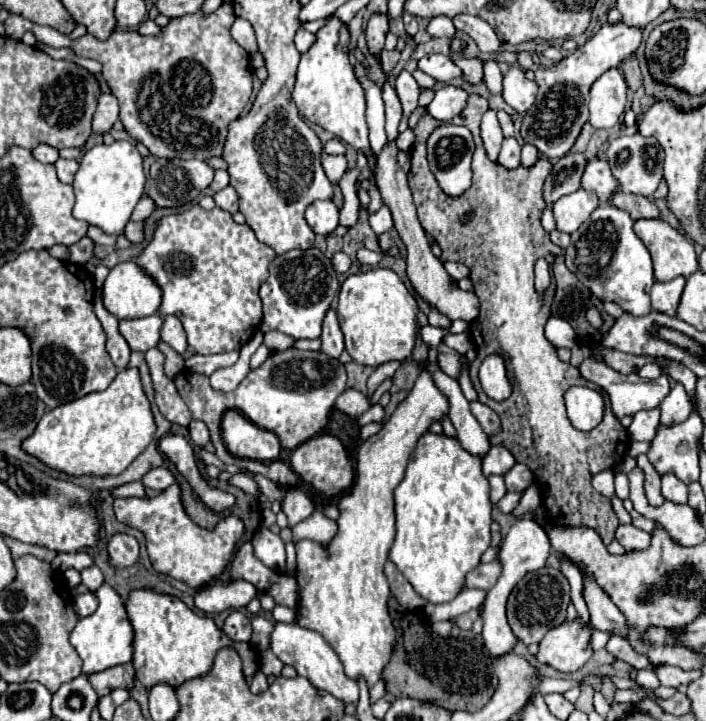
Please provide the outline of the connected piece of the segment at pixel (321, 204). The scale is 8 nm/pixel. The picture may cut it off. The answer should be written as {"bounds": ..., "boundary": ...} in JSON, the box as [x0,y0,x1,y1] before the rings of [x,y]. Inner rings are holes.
{"bounds":[306,200,338,234],"boundary":[[[316,200],[306,210],[306,222],[316,234],[330,234],[338,226],[338,208],[332,200]]]}

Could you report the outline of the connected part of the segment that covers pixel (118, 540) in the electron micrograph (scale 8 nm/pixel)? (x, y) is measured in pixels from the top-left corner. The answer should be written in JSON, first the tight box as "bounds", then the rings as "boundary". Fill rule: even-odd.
{"bounds":[108,534,138,568],"boundary":[[[114,534],[108,540],[108,556],[110,556],[110,564],[114,568],[126,568],[136,564],[138,560],[138,542],[132,536],[126,534]]]}

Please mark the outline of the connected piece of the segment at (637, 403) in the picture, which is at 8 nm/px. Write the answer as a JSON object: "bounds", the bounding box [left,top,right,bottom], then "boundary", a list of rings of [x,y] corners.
{"bounds":[578,358,670,418],"boundary":[[[586,358],[580,366],[578,366],[580,374],[598,384],[604,392],[608,392],[610,404],[612,404],[612,414],[616,418],[624,418],[624,416],[634,416],[640,410],[650,410],[650,408],[658,408],[660,402],[668,396],[670,392],[670,384],[668,384],[668,376],[662,374],[656,380],[644,380],[638,374],[630,374],[630,376],[622,376],[616,370],[612,370],[608,364],[604,364],[602,360],[594,360],[594,358]]]}

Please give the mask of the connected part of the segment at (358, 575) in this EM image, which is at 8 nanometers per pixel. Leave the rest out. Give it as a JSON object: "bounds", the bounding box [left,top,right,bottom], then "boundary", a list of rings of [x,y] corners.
{"bounds":[296,372,448,686],"boundary":[[[420,372],[420,378],[416,380],[414,388],[410,390],[408,398],[396,408],[396,412],[386,420],[378,434],[368,438],[358,448],[358,466],[356,466],[356,478],[354,484],[340,494],[338,498],[338,510],[340,516],[336,520],[338,532],[328,544],[318,544],[312,540],[300,540],[296,544],[298,552],[298,568],[296,568],[296,582],[300,588],[300,602],[296,612],[296,624],[308,630],[314,630],[324,636],[324,640],[334,648],[340,662],[344,664],[344,670],[350,678],[364,676],[368,686],[374,686],[380,680],[380,672],[386,666],[388,658],[392,656],[394,644],[396,644],[396,632],[390,622],[388,614],[388,580],[382,572],[384,562],[388,560],[388,550],[394,542],[394,498],[392,490],[396,484],[404,478],[406,464],[410,460],[412,450],[416,448],[418,438],[430,428],[434,420],[442,420],[442,416],[448,412],[448,400],[442,396],[442,392],[434,386],[428,372]]]}

